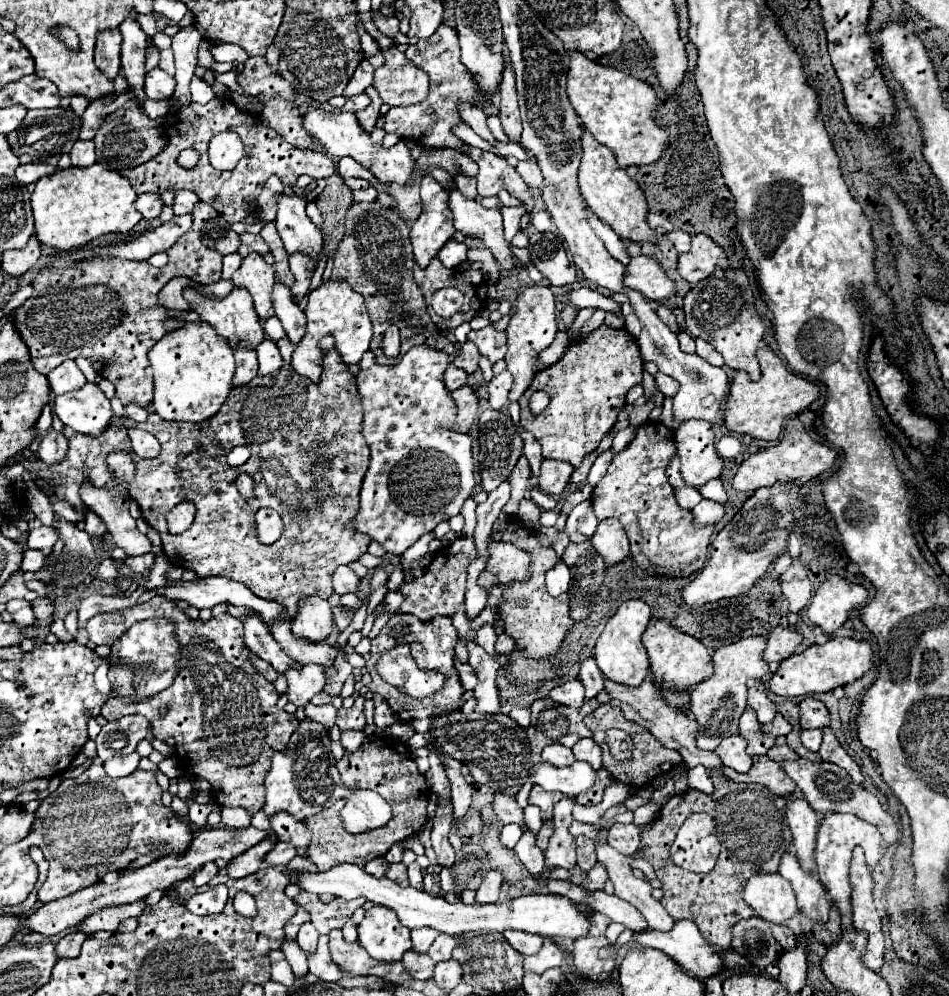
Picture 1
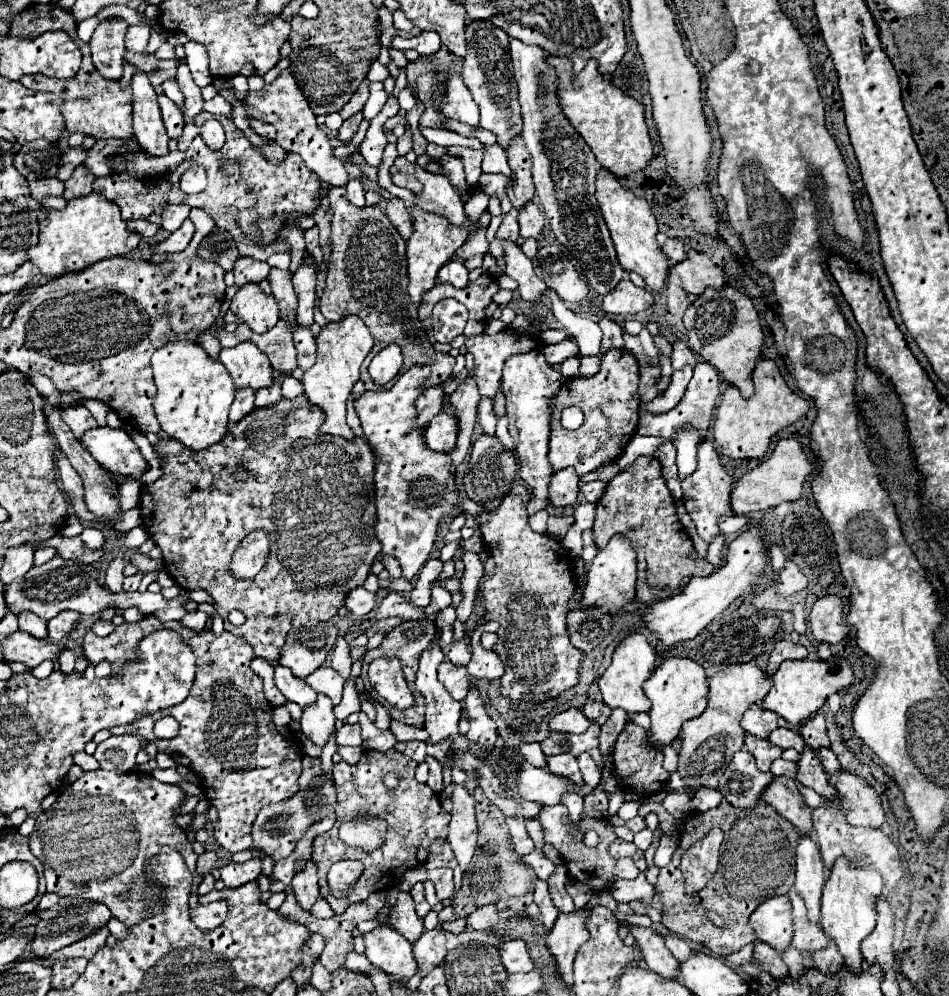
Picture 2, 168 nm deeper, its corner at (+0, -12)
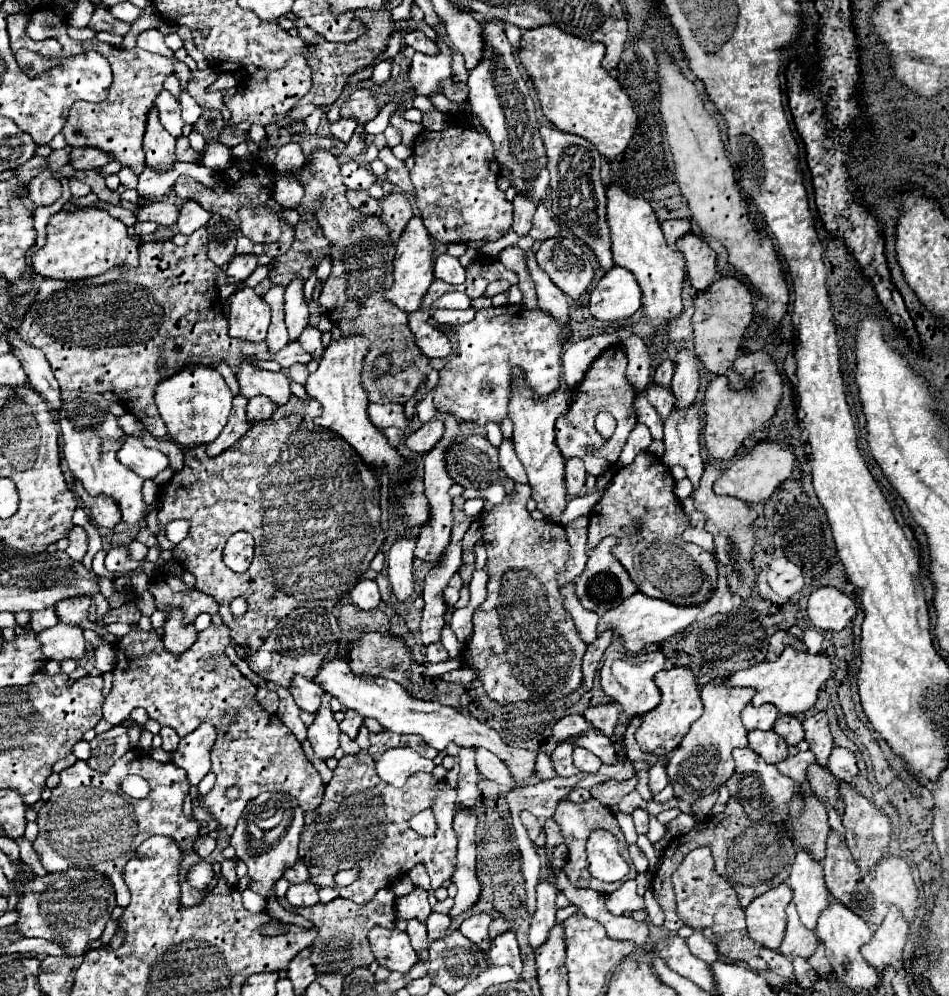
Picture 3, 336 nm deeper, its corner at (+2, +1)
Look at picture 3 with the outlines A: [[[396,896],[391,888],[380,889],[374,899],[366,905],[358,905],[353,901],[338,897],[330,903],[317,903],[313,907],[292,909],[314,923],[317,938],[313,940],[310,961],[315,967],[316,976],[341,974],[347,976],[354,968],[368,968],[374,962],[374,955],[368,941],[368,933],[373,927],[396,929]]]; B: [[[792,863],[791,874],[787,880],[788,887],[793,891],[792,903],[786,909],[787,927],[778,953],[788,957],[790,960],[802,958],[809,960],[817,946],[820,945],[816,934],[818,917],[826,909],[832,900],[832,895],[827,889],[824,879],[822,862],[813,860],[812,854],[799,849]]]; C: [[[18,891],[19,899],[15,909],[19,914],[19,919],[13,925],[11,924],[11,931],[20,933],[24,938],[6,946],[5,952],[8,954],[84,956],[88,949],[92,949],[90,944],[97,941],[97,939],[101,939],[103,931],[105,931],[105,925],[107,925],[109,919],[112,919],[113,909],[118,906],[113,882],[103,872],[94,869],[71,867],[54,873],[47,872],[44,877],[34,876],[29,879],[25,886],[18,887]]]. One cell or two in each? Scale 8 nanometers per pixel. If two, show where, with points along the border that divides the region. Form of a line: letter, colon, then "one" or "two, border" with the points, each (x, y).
A: one
B: two, border (792, 903), (799, 919), (815, 932)
C: two, border (24, 938), (38, 937), (56, 942), (63, 948), (64, 953)

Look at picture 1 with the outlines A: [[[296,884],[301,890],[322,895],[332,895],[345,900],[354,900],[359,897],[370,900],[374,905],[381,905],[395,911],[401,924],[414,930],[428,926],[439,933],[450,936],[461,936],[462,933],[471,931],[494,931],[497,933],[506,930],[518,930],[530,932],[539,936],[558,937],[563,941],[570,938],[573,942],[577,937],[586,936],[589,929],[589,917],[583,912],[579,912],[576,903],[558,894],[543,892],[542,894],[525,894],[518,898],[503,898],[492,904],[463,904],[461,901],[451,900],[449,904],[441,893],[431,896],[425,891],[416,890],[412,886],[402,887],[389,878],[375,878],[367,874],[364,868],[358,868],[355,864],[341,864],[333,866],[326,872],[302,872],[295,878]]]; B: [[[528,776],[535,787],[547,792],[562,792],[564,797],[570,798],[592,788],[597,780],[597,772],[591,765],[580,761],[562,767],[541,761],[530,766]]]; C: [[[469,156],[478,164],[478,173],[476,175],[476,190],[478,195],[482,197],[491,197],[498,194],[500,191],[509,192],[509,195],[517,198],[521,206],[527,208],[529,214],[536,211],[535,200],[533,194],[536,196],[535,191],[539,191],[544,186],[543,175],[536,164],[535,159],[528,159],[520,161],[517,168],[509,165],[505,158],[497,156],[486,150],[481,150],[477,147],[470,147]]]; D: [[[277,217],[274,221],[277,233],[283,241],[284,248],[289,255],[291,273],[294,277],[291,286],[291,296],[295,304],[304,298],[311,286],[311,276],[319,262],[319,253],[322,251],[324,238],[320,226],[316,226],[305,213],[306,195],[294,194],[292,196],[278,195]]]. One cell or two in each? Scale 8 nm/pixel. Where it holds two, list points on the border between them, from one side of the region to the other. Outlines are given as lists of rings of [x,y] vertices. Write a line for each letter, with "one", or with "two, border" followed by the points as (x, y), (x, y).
A: one
B: one
C: two, border (517, 168), (516, 172), (524, 182), (531, 189), (535, 190)
D: two, border (289, 257), (299, 252), (307, 256), (312, 261), (314, 267)

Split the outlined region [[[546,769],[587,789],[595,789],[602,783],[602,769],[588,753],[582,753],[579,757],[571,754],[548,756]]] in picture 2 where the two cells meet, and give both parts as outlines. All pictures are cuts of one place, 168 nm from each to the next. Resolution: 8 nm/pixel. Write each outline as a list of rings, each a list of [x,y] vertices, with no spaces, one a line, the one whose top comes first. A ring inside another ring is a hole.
[[[582,753],[577,757],[577,761],[585,788],[595,789],[598,784],[602,783],[602,769],[588,753]]]
[[[559,754],[547,757],[546,769],[557,776],[564,776],[580,787],[584,786],[576,756]]]

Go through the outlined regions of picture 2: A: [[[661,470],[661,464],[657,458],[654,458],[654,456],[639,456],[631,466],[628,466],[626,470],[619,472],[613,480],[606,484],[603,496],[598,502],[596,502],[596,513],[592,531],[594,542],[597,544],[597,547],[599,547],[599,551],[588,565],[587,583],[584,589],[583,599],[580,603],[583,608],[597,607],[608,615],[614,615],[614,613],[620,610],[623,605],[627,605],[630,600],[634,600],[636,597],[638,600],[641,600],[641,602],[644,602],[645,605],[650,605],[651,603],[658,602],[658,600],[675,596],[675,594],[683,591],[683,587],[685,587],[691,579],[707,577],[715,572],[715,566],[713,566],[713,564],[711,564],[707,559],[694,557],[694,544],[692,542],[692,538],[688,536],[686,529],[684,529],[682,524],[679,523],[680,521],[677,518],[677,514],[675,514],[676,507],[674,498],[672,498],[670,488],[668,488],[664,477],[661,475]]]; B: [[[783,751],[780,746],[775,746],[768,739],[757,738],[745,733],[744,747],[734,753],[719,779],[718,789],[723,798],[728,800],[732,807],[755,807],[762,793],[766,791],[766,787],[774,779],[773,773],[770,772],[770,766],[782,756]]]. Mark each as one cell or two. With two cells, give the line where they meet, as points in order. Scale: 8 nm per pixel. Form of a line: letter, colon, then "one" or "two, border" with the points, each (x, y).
A: two, border (599, 549), (615, 534), (624, 535), (630, 542), (637, 558), (636, 596)
B: two, border (743, 748), (753, 756), (755, 764), (760, 769), (769, 771)

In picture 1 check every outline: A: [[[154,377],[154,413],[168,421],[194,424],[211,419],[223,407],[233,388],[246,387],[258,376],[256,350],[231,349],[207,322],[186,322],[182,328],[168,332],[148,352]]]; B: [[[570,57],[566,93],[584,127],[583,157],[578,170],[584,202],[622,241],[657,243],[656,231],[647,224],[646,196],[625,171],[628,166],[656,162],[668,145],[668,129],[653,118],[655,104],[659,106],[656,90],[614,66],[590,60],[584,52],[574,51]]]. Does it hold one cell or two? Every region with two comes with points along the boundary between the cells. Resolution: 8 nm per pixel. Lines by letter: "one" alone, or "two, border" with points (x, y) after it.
A: two, border (234, 349), (233, 359), (235, 367), (231, 379), (233, 387)
B: two, border (584, 130), (586, 129), (601, 144), (605, 145), (614, 156), (616, 163), (624, 169)

